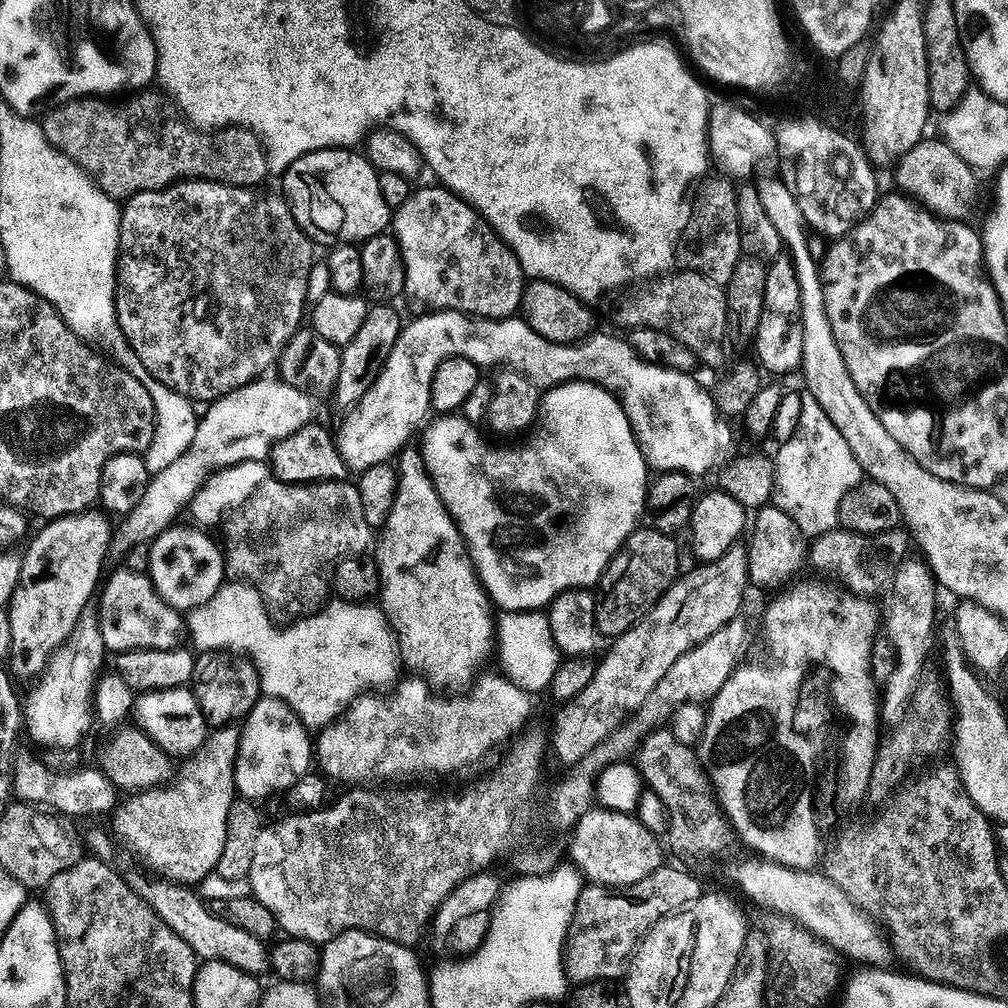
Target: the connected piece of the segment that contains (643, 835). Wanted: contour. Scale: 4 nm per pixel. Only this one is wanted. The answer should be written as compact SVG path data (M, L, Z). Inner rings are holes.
M591 809L575 825L570 839L568 856L571 856L571 863L581 877L595 887L630 890L664 866L659 837L627 813Z

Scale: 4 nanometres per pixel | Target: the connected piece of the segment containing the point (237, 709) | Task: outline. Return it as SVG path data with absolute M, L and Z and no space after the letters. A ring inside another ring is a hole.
M223 651L205 652L195 661L194 693L205 721L213 729L214 727L224 728L227 724L234 723L235 720L243 721L247 718L257 701L261 699L260 673L256 665L248 658L237 658Z

